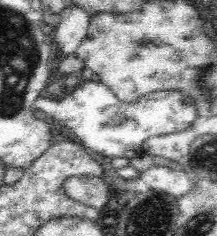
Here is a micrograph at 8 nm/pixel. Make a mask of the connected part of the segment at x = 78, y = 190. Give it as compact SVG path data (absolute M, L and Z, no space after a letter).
M74 177L63 187L65 193L75 202L102 211L109 204L108 185L105 180L95 177Z

